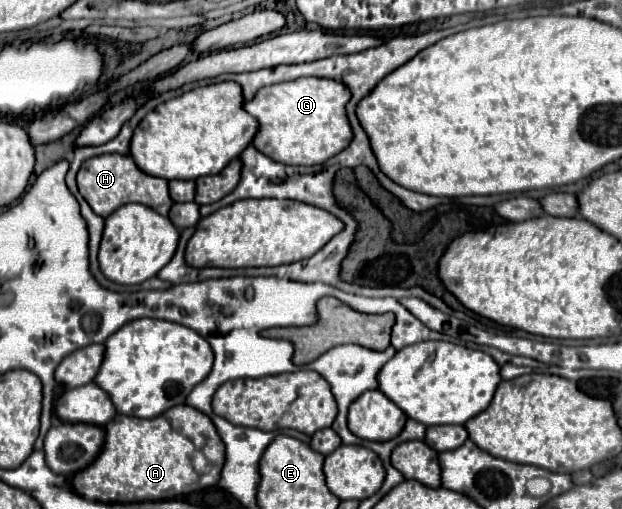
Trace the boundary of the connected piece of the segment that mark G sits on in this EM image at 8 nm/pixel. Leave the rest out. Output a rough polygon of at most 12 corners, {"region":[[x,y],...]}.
{"region":[[336,80],[262,88],[244,110],[252,146],[290,166],[316,166],[350,140]]}

